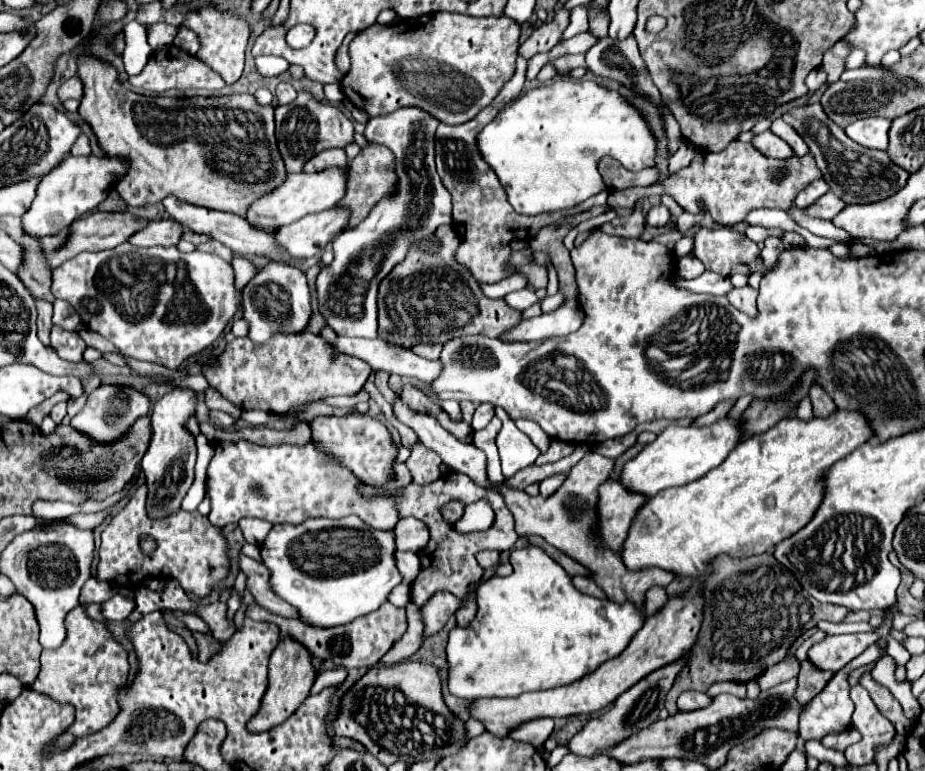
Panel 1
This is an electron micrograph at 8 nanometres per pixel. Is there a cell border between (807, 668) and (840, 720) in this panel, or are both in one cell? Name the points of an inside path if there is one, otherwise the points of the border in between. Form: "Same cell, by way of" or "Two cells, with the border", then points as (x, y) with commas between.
Two cells, with the border (803, 712), (809, 705), (809, 702), (833, 678), (834, 673)

